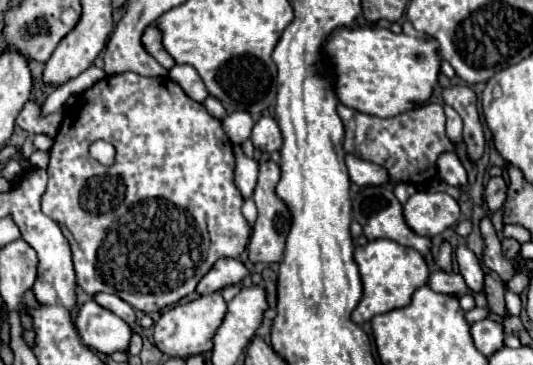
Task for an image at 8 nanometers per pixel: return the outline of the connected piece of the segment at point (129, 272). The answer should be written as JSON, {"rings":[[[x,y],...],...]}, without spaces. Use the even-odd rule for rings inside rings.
{"rings":[[[124,72],[124,74],[114,74],[98,80],[92,88],[82,92],[76,100],[74,106],[68,106],[64,114],[64,122],[54,138],[54,144],[50,148],[50,164],[48,164],[48,188],[42,196],[42,212],[50,216],[58,226],[62,228],[66,240],[72,246],[72,256],[74,256],[74,270],[76,270],[76,282],[78,286],[94,296],[98,292],[108,292],[116,294],[124,302],[132,304],[132,308],[142,310],[142,312],[158,312],[170,304],[178,304],[184,296],[192,294],[198,286],[198,282],[204,278],[204,274],[214,266],[218,258],[238,258],[248,244],[250,238],[250,224],[246,222],[244,214],[240,212],[242,208],[242,194],[234,186],[234,152],[228,136],[222,130],[220,120],[212,118],[206,108],[186,96],[186,92],[172,82],[170,78],[146,78],[134,72]],[[96,140],[110,142],[116,148],[116,164],[106,168],[100,162],[96,162],[90,156],[90,146]]]}

